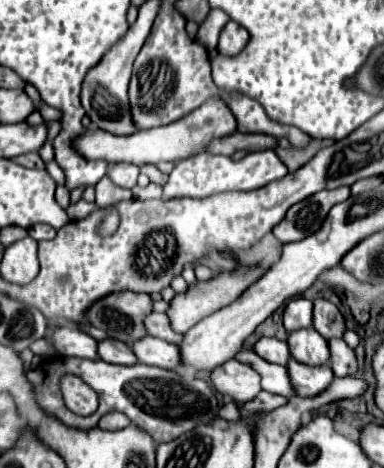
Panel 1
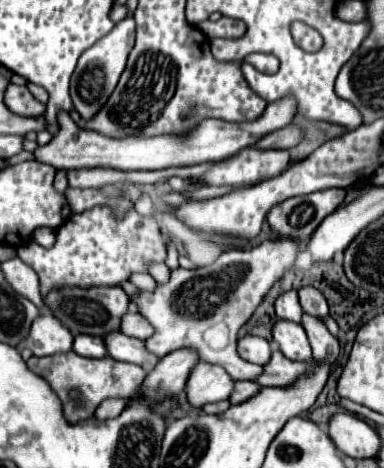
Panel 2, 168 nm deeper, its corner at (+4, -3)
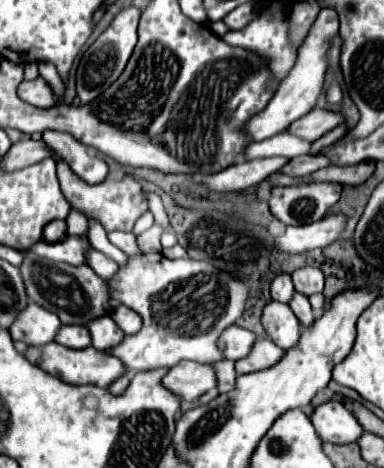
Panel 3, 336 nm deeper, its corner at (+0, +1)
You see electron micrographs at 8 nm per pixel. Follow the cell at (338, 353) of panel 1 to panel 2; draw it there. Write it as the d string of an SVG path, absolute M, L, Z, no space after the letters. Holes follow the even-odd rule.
M304 314L302 318L302 326L308 334L308 340L314 352L314 362L332 366L340 354L338 340L328 332L328 328L318 318L312 318L308 314Z

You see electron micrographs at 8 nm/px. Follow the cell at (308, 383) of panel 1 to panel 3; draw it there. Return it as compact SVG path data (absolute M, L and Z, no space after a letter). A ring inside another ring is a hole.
M270 338L256 340L254 342L254 350L250 350L250 354L246 358L236 362L236 370L238 370L238 374L264 370L264 368L274 366L282 356L284 356L284 350L274 346L274 342Z

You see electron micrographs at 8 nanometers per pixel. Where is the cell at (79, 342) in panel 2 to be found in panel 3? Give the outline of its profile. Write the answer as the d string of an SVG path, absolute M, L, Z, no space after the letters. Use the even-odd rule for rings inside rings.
M62 326L62 330L58 330L58 338L54 340L66 348L88 348L90 332L84 326Z

